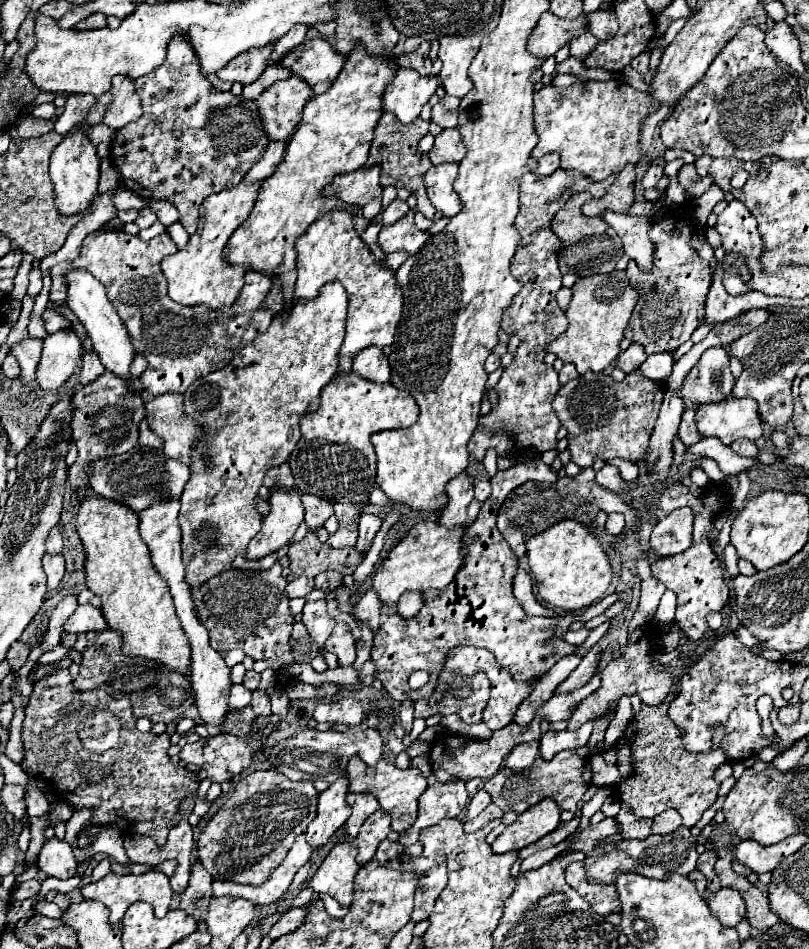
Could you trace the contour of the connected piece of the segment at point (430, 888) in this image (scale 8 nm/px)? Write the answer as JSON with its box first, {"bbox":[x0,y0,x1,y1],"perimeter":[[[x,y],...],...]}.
{"bbox":[412,852,446,922],"perimeter":[[[436,852],[430,858],[412,860],[412,872],[418,874],[412,922],[422,922],[432,914],[436,898],[446,888],[446,856]]]}

